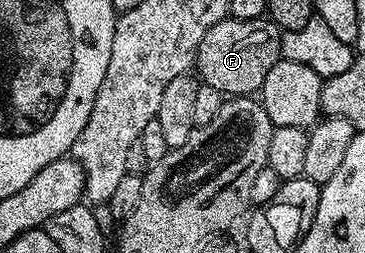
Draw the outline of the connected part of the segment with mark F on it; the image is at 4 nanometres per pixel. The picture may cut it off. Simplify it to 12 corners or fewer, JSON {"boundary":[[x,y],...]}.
{"boundary":[[225,17],[197,49],[198,79],[258,93],[281,54],[268,18]]}

